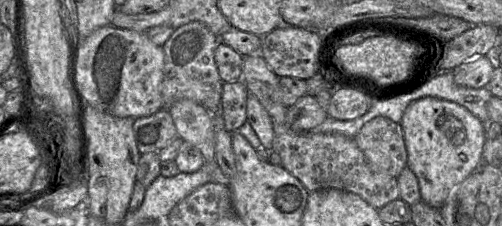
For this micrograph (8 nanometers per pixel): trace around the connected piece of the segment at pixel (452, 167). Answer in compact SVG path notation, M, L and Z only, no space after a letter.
M429 96L410 103L400 124L407 166L418 180L421 200L439 210L453 190L482 164L485 125L464 106Z

